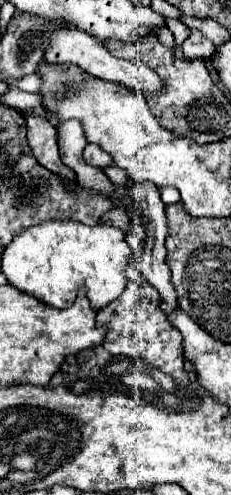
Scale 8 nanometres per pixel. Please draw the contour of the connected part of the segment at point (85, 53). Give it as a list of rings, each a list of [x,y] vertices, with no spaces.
[[[54,26],[48,34],[48,46],[46,46],[46,62],[48,64],[76,64],[80,66],[86,74],[94,76],[94,78],[102,78],[108,82],[118,82],[124,86],[130,86],[136,92],[154,92],[158,88],[162,88],[158,74],[152,72],[152,68],[148,68],[142,62],[130,62],[130,60],[122,60],[112,56],[100,42],[96,36],[84,32],[84,30],[76,30],[76,28],[62,28],[62,26]]]

